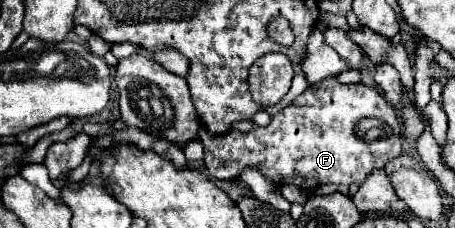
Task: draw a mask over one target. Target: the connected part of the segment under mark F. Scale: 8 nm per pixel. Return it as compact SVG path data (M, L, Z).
M327 78L319 84L309 86L293 104L289 104L283 112L275 114L271 124L265 128L255 128L247 134L229 132L223 138L215 138L205 128L199 132L201 144L205 148L205 166L213 178L233 180L241 174L245 166L257 166L267 178L275 184L295 184L297 188L315 188L319 184L353 184L363 182L365 176L373 168L383 168L391 158L401 154L401 136L399 136L399 120L395 106L375 90L365 84L339 84L335 78Z

